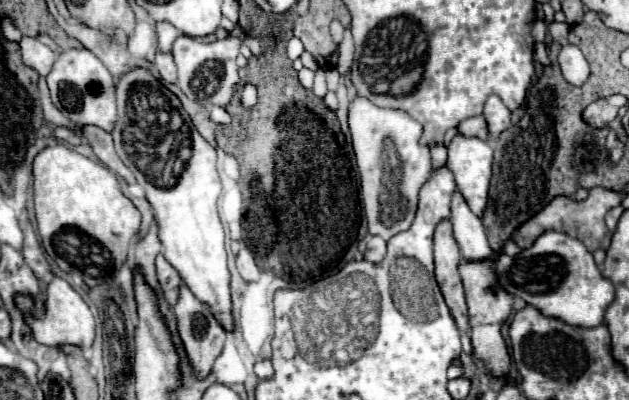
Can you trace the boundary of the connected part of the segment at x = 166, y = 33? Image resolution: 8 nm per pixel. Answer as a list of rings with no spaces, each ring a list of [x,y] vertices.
[[[166,21],[158,23],[156,29],[158,29],[158,39],[160,39],[158,49],[160,49],[160,51],[170,51],[170,49],[172,49],[172,43],[174,43],[176,37],[180,35],[180,31],[178,31],[174,25],[166,23]]]

